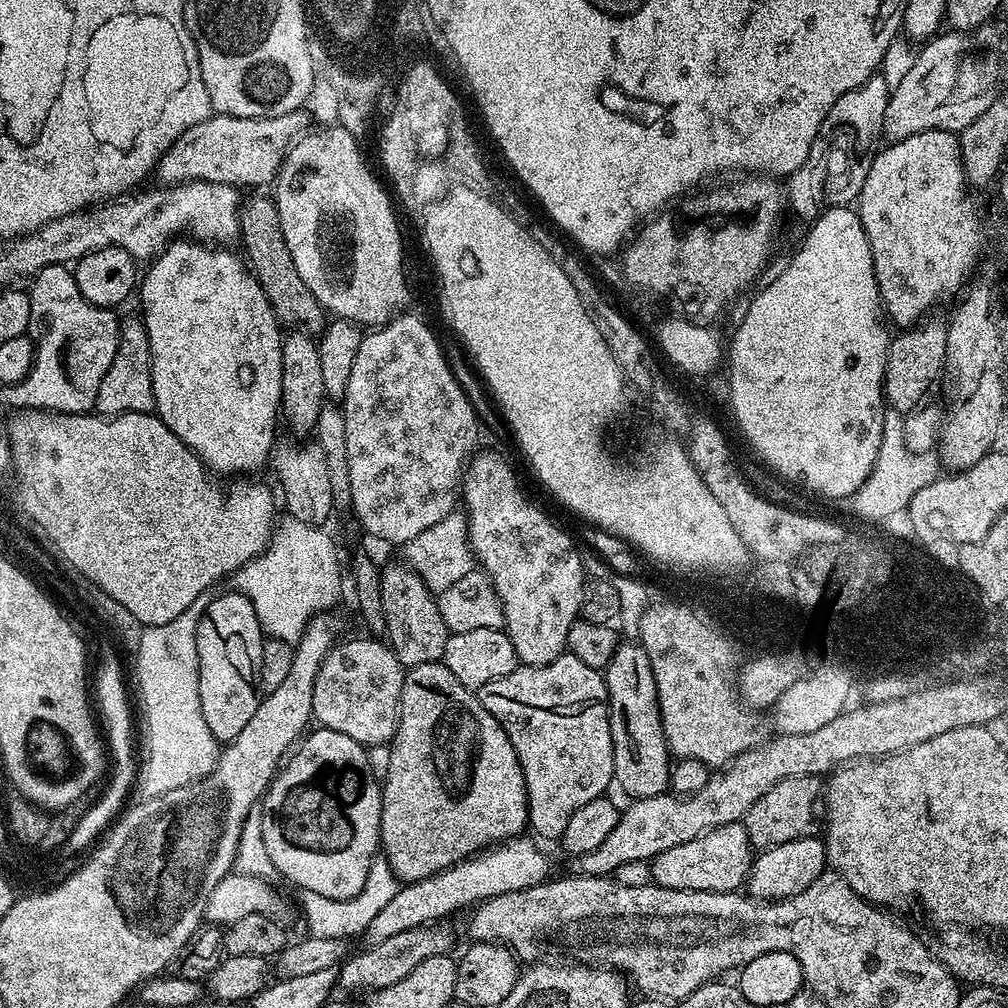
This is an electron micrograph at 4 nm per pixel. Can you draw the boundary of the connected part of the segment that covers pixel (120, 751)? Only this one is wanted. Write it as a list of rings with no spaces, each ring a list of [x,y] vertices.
[[[110,642],[102,643],[98,648],[98,662],[94,664],[92,672],[92,698],[97,713],[98,723],[101,727],[101,733],[105,739],[105,745],[108,751],[108,758],[110,761],[110,771],[108,774],[108,786],[103,792],[102,796],[96,801],[88,810],[87,808],[81,813],[78,822],[73,828],[72,832],[68,836],[64,843],[64,850],[68,853],[74,854],[89,848],[99,839],[99,836],[111,825],[111,822],[119,815],[119,812],[123,809],[123,802],[132,787],[135,787],[138,773],[139,773],[139,759],[138,754],[134,752],[134,742],[132,740],[132,716],[134,720],[134,710],[130,708],[130,702],[128,700],[128,692],[126,690],[126,684],[124,682],[124,674],[122,672],[122,664],[120,658]]]

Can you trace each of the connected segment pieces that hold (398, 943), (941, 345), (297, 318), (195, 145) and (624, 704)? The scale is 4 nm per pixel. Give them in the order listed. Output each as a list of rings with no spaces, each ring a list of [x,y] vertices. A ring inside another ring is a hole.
[[[435,922],[420,925],[416,929],[403,930],[373,948],[365,947],[362,952],[353,951],[339,965],[339,987],[344,987],[348,992],[360,992],[363,988],[368,988],[369,993],[379,992],[381,988],[389,988],[402,982],[402,978],[406,978],[406,974],[410,974],[410,970],[414,970],[418,962],[449,955],[453,950],[452,928],[448,924],[450,923]]]
[[[923,319],[920,323],[903,329],[889,341],[887,362],[884,367],[885,401],[893,411],[907,414],[915,411],[924,401],[936,376],[943,371],[946,346],[948,345],[947,325],[941,320]]]
[[[252,194],[249,200],[247,197],[240,206],[238,240],[239,243],[244,243],[243,255],[246,257],[247,267],[262,286],[281,325],[289,324],[289,329],[319,334],[326,327],[326,313],[324,307],[314,298],[314,294],[310,294],[306,282],[302,282],[302,277],[294,267],[294,257],[290,255],[286,238],[282,234],[282,222],[278,218],[276,201],[271,195],[256,195],[260,194]]]
[[[301,110],[282,114],[281,116],[267,116],[266,118],[234,118],[233,116],[222,116],[213,114],[207,116],[198,126],[190,126],[177,138],[164,155],[156,162],[154,176],[157,176],[159,183],[164,186],[173,184],[185,184],[191,180],[205,180],[215,184],[230,184],[241,186],[249,184],[252,190],[256,190],[259,184],[271,185],[276,176],[280,173],[280,167],[284,156],[294,141],[309,131],[307,111]]]
[[[622,642],[602,675],[608,687],[615,783],[632,800],[665,795],[670,788],[670,753],[664,740],[656,683],[646,650],[638,642]]]

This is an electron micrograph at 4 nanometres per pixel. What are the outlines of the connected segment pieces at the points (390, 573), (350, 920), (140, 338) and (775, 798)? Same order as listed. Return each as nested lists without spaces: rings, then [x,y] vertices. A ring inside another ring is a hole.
[[[407,563],[388,564],[380,568],[382,586],[382,614],[386,618],[386,643],[405,669],[443,661],[449,638],[442,610],[438,610],[436,596],[429,592],[426,582]]]
[[[377,858],[372,861],[366,882],[362,890],[349,900],[335,900],[322,898],[322,894],[301,891],[300,908],[304,911],[304,920],[308,923],[308,932],[318,938],[342,938],[348,940],[352,936],[359,937],[370,925],[386,904],[394,898],[398,889],[398,877],[392,870],[392,865],[387,859]]]
[[[139,315],[123,317],[120,320],[120,341],[114,360],[102,386],[98,386],[95,411],[101,416],[121,416],[127,412],[152,412],[156,406],[152,389],[152,355],[148,331]]]
[[[791,776],[782,782],[775,784],[754,806],[750,806],[747,816],[742,823],[748,830],[748,837],[753,849],[763,850],[782,846],[786,842],[794,842],[798,838],[809,835],[810,830],[816,824],[816,799],[822,792],[822,780],[820,776],[801,777]]]

